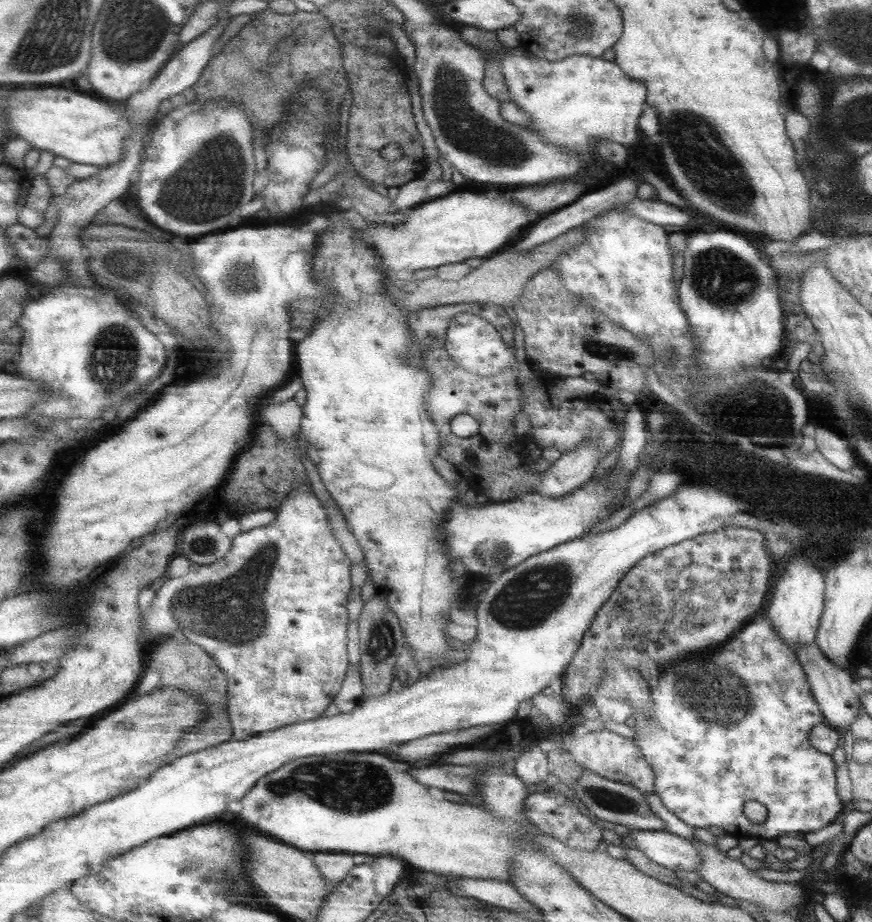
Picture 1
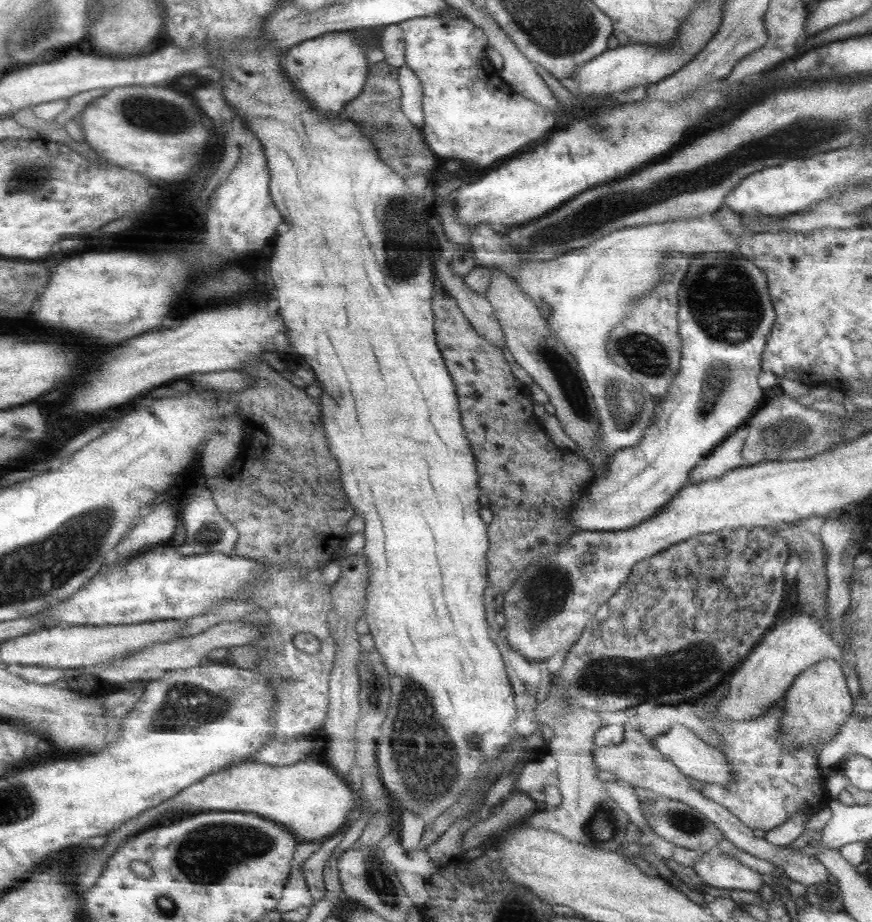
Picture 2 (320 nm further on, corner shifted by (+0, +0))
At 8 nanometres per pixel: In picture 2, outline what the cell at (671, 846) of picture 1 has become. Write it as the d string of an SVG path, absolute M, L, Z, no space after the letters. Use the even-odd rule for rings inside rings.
M716 850L703 852L702 856L689 867L697 873L697 876L699 876L707 886L733 890L747 890L755 893L763 886L761 875L756 870L741 864L735 858L726 857L725 854L720 855Z

